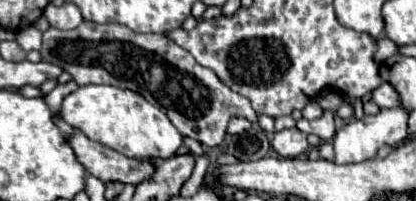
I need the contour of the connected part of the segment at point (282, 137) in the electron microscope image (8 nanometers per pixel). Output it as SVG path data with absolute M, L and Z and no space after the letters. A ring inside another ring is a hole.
M297 127L277 131L273 141L271 141L271 145L273 145L273 149L275 149L275 153L279 157L291 157L291 159L303 155L309 149L307 135L303 131L299 131Z

